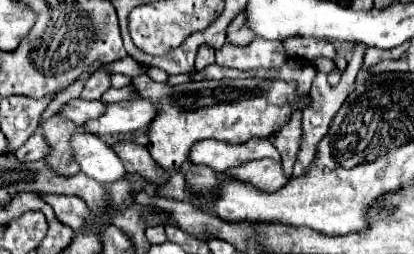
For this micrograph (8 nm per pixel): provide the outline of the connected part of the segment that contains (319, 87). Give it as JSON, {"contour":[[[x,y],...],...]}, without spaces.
{"contour":[[[354,46],[352,54],[350,54],[350,60],[348,60],[348,66],[346,66],[346,70],[342,72],[342,78],[340,78],[340,82],[338,82],[336,86],[330,86],[330,84],[326,82],[326,74],[324,74],[324,72],[316,72],[316,78],[314,78],[314,82],[312,82],[312,92],[310,92],[310,96],[312,96],[312,106],[308,106],[308,108],[302,112],[304,142],[300,144],[300,154],[296,156],[296,166],[294,166],[294,170],[292,170],[294,176],[300,176],[300,174],[304,174],[304,172],[310,168],[312,158],[314,158],[316,148],[318,148],[318,142],[320,142],[320,140],[324,138],[324,134],[328,132],[328,126],[330,126],[330,122],[332,122],[336,110],[340,110],[344,98],[346,98],[346,96],[350,94],[350,90],[354,88],[354,80],[356,80],[356,74],[358,74],[360,66],[362,66],[364,52],[366,52],[364,46]]]}

